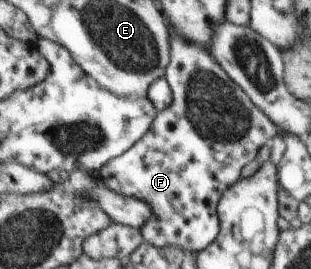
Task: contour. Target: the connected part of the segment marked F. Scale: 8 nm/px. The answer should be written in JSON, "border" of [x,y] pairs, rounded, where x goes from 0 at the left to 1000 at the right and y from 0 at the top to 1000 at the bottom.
{"border":[[[534,59],[534,97],[547,126],[547,238],[534,253],[534,297],[553,327],[559,379],[508,416],[479,494],[466,502],[395,580],[367,587],[334,617],[312,658],[328,665],[334,695],[379,721],[457,743],[489,773],[489,803],[457,840],[466,903],[505,922],[572,914],[585,929],[637,941],[659,929],[691,888],[704,855],[695,766],[714,721],[765,669],[772,632],[820,595],[830,550],[875,513],[881,461],[862,428],[801,368],[801,357],[749,305],[678,212],[666,178],[630,171],[572,126]]]}

